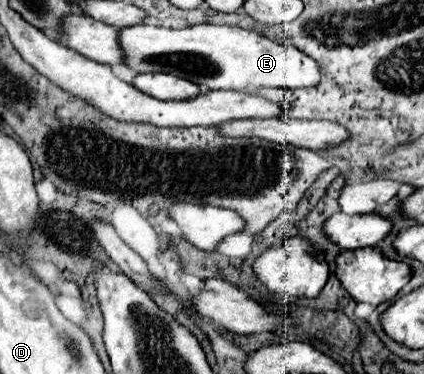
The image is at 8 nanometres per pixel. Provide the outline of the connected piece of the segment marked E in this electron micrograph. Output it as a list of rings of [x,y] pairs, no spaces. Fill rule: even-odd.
[[[137,24],[119,30],[119,42],[125,52],[125,64],[135,72],[169,72],[189,78],[199,86],[233,86],[209,90],[243,90],[259,88],[311,88],[319,84],[321,64],[295,46],[275,42],[251,30],[237,26],[197,24],[181,30]]]

